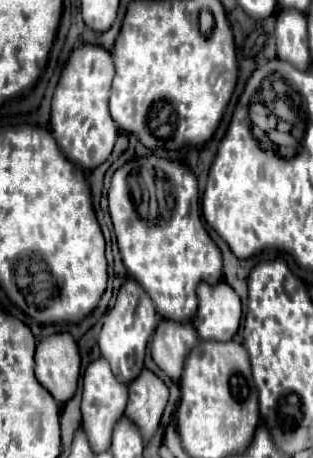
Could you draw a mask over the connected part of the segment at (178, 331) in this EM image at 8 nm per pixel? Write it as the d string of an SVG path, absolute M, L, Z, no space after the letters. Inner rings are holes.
M162 320L150 344L152 360L168 378L176 382L182 376L184 360L192 350L192 346L196 344L196 340L198 340L198 334L190 322Z

